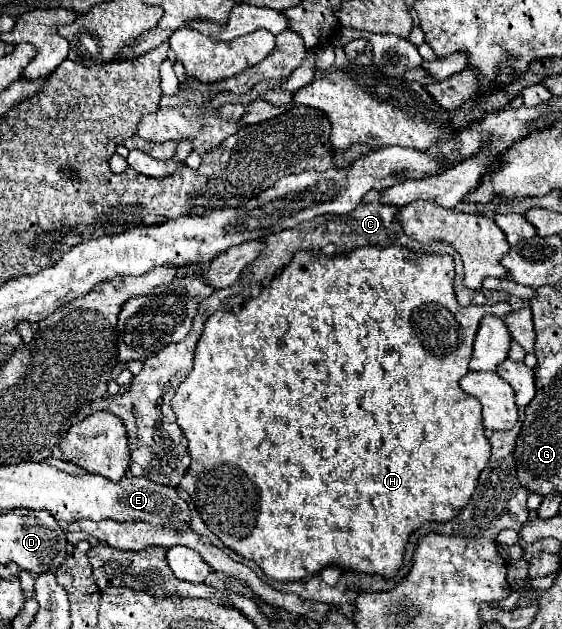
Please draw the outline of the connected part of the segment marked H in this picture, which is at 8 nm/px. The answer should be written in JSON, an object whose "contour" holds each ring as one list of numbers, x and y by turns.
{"contour":[[362,247,362,249,354,249,350,253,344,255,336,255,336,257,326,257,322,251,300,251,292,257,292,261,282,269,282,273,278,277,272,279,270,287,262,289,262,293,254,299,250,299,236,315,232,313,224,313,218,311,214,313,204,327,204,333,198,341,196,347,196,355,194,355,194,367,190,371,190,375,180,383,180,387,176,389,176,395,172,399,172,411,176,413,176,423,180,425,182,433,188,439,190,445,190,469,184,473,180,487,190,495,192,503,196,505,202,521,208,525,208,529,224,543,224,547,232,549,234,553,238,553,244,559,254,561,268,579,272,581,302,581,306,577,318,575,324,567,340,567,344,571,356,571,356,573,368,573,368,575,382,575,386,579,396,577,396,573,400,573,402,563,404,563,404,549,408,543,408,537,420,529,424,523,428,521,452,521,468,503,470,495,474,493,476,485,478,485,478,475,482,473,482,469,488,465,490,459,490,443,484,435,484,427,482,427,482,413,480,413,480,403,476,399,472,399,470,395,464,395,464,391,460,391,460,379,468,373,468,361,472,355,472,343,478,331,478,323,484,315,496,315,496,317,506,317,512,307,508,301,500,301,498,305,482,305,482,307,460,307,456,297,454,297,454,289,452,289,452,279,454,279,454,261,450,255,436,255,436,253,416,253,410,251,406,247]]}

